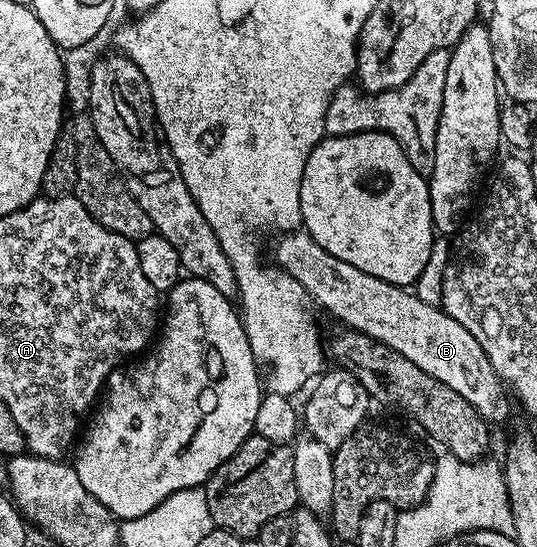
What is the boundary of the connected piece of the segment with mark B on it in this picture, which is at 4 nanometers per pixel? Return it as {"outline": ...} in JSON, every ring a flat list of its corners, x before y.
{"outline":[[304,232,286,233,278,242,281,243,277,246,276,265,287,271,295,280,299,280,306,295,314,303,317,301,327,313,334,314,342,322,342,327,358,330,387,344,387,348,395,348,395,352,407,356,411,364,423,368,427,376,435,376,435,380,447,384,447,388,455,388,455,392,459,392,459,396,463,396,467,404,474,406,484,416,486,422,496,424,508,416,509,402,505,399,506,387,495,372,487,352,483,352,479,340,475,340,475,336,471,336,471,332,467,332,467,328,463,328,459,320,446,314,440,305,432,306,419,300,419,296,412,289,387,284,387,280,379,280,379,276,367,276,367,272,359,272,355,264,347,264,347,260,339,260,339,256,331,256,331,252,319,248,317,241]]}

